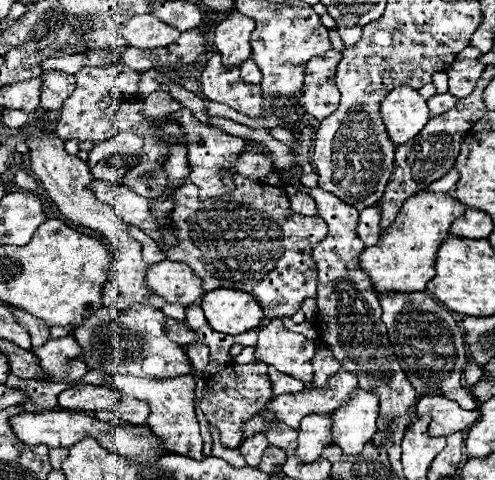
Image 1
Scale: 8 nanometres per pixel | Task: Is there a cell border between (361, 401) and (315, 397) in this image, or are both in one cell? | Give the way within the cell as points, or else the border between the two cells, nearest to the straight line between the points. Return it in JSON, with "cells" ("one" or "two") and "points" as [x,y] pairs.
{"cells":"two","points":[[330,415],[333,411],[340,408],[342,404],[352,399],[353,393],[359,387]]}

